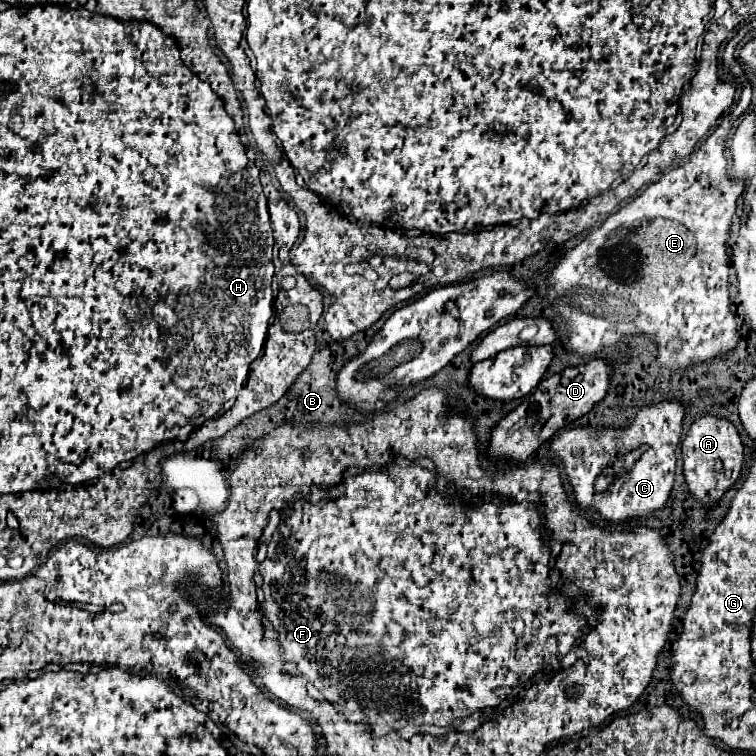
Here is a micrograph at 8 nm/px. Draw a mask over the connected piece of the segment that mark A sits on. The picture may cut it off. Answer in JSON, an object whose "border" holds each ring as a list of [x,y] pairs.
{"border":[[[702,416],[694,420],[682,442],[682,460],[684,460],[684,476],[690,494],[706,506],[716,504],[718,498],[722,498],[722,494],[736,482],[742,470],[744,444],[740,440],[738,428],[726,418]]]}

